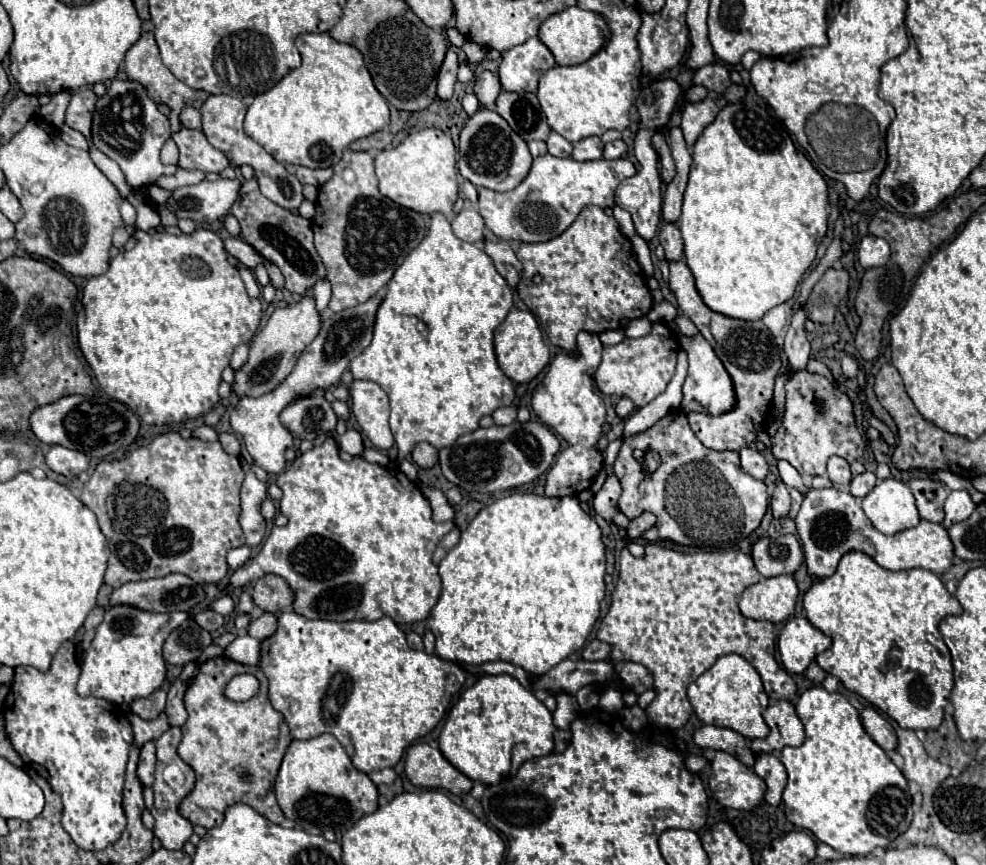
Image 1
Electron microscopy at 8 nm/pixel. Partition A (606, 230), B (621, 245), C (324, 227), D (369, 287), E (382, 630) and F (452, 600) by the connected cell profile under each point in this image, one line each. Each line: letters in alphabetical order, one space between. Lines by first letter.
A B
C D
E
F

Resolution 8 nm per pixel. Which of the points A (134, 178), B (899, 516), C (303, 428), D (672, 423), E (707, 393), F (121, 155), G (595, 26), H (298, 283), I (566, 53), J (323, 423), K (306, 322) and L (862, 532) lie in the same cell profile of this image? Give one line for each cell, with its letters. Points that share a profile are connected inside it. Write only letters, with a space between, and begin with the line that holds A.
A F
B
C J
D
E
G I
H
K
L

